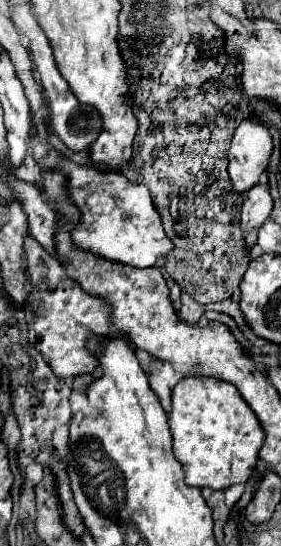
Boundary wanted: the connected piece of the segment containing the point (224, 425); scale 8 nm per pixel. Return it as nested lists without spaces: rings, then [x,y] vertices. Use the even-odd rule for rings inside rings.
[[[184,377],[172,389],[172,411],[168,415],[168,425],[174,437],[174,455],[182,463],[186,473],[186,483],[192,487],[210,487],[224,491],[232,485],[246,483],[258,461],[258,451],[264,443],[264,429],[234,385],[214,379],[214,377]]]

